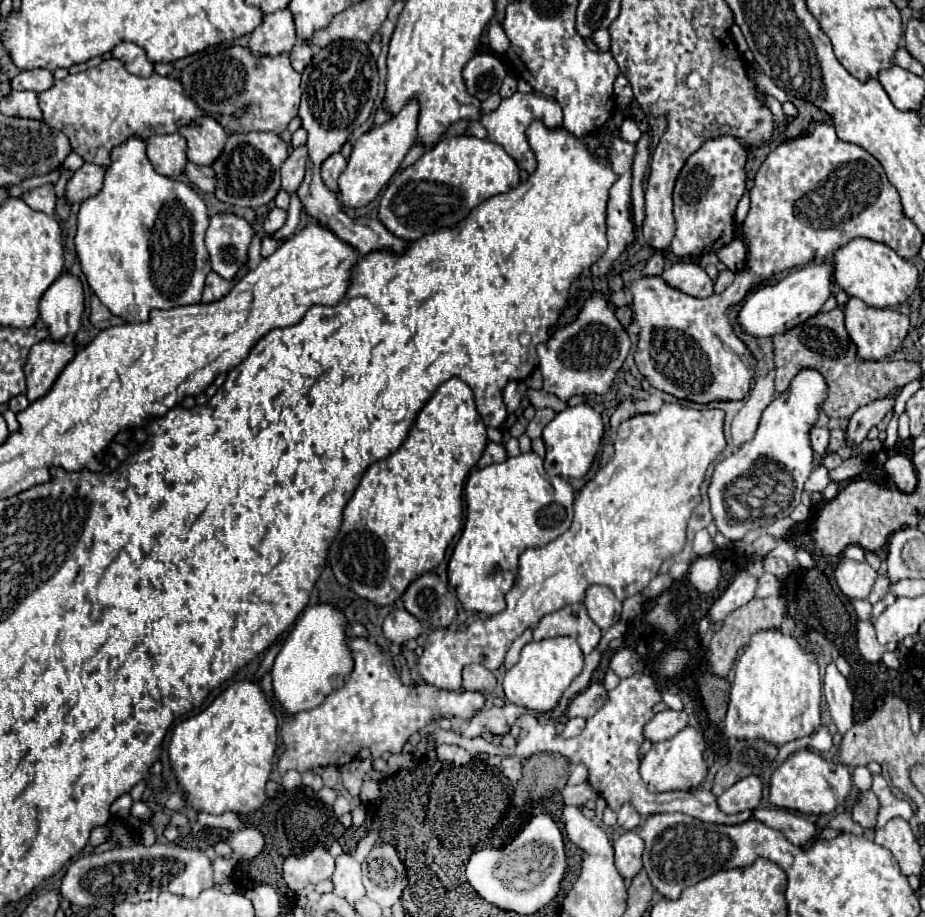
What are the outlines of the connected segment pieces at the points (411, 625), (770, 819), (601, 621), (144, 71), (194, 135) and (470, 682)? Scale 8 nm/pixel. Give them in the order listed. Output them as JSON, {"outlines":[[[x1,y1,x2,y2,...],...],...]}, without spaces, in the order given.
{"outlines":[[[393,609,383,621,383,635,397,645,403,645,409,639,421,635,421,623,405,609]],[[753,809,753,817,765,823,767,827,779,829,793,845,805,845,811,839,817,839,817,827,801,815,787,809]],[[591,585,587,589,587,595,585,595,583,603,585,603,593,623,597,623,603,631,619,621,621,601,613,595,613,591,609,587]],[[119,43,111,53,115,59,123,61,131,73,141,75,141,77,153,75,153,63,147,59,145,51,137,47,135,43]],[[203,117,199,127,181,127,179,135,187,141,187,159,197,165,211,165,227,141,225,129,213,117]],[[467,665,463,669,463,689,465,691,493,691,497,679,491,671,481,665]]]}

